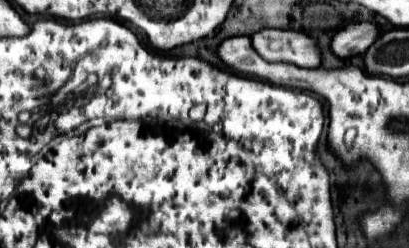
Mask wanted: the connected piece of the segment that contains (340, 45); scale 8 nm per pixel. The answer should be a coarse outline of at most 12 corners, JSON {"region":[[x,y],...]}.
{"region":[[371,21],[349,23],[331,37],[329,49],[347,59],[365,53],[379,37]]}

